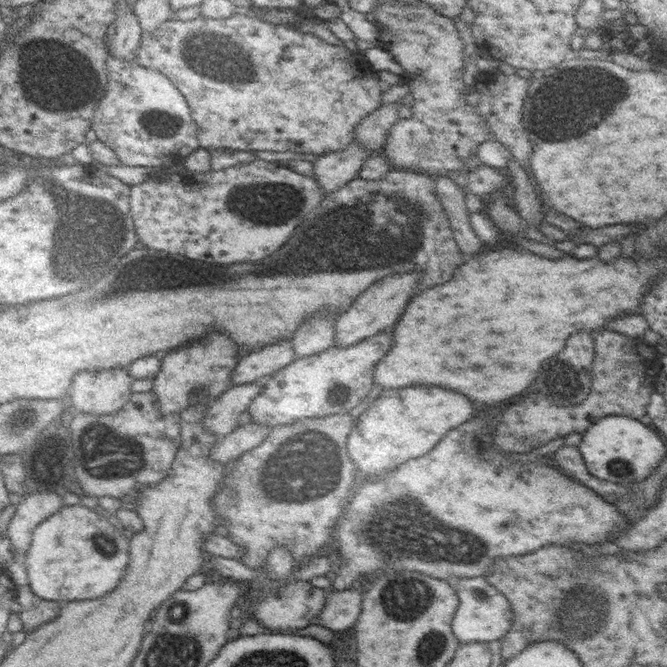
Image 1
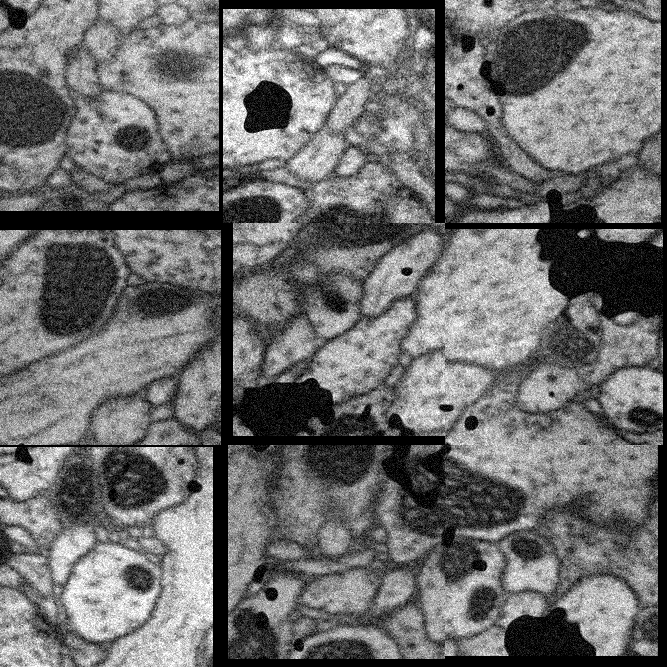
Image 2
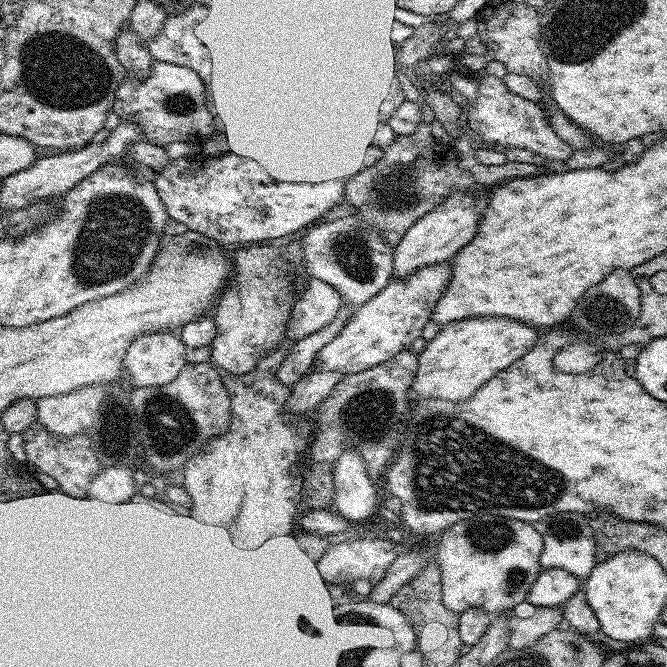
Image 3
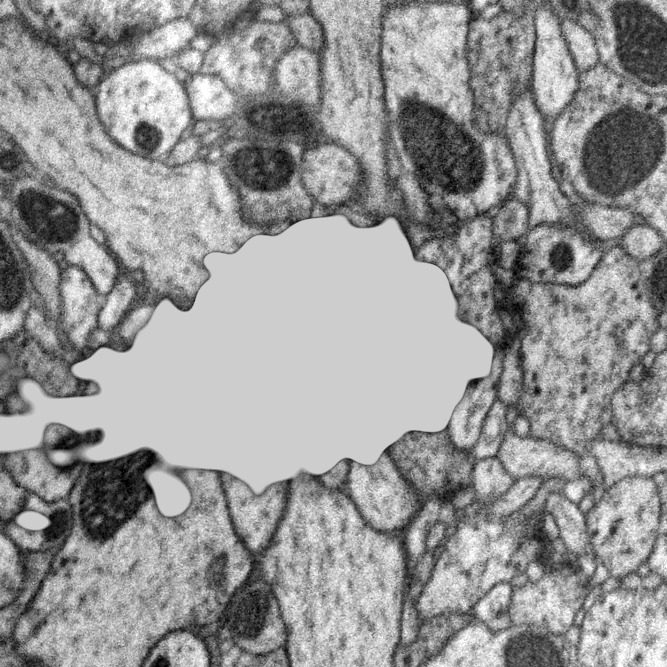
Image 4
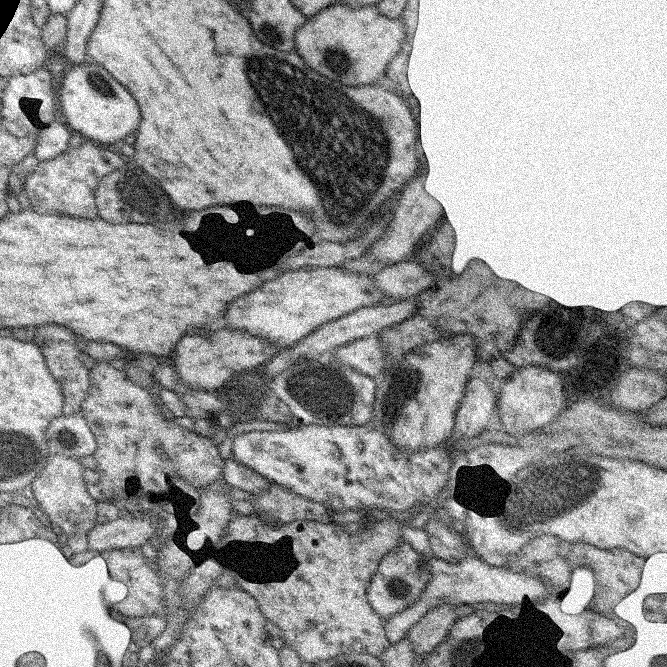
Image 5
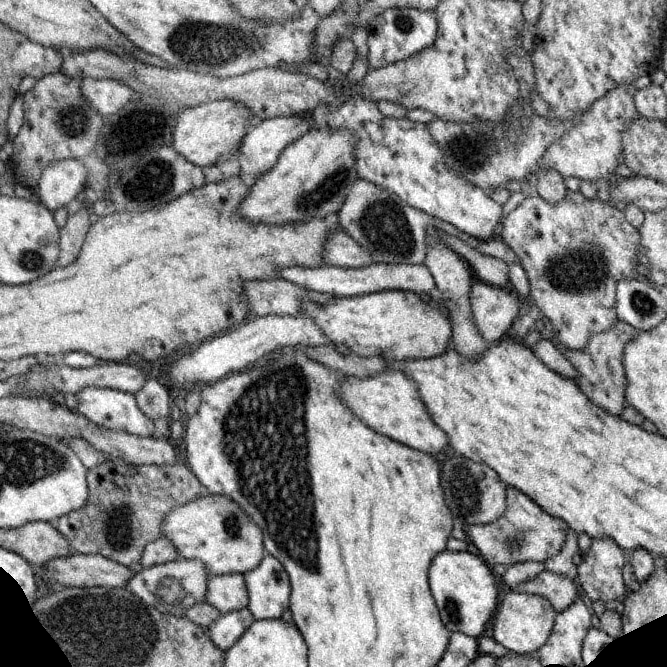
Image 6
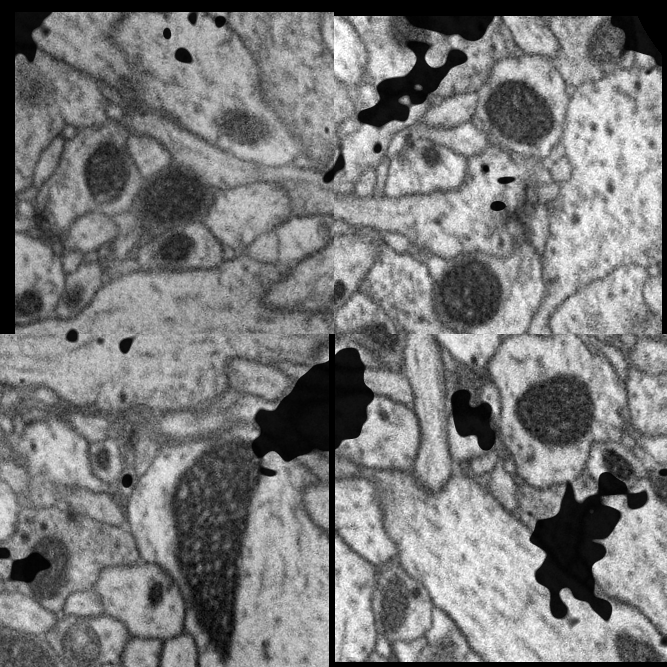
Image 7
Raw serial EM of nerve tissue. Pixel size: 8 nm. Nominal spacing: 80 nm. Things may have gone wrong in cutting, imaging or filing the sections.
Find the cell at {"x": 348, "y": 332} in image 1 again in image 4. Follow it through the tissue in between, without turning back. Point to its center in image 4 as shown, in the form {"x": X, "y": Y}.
{"x": 385, "y": 502}

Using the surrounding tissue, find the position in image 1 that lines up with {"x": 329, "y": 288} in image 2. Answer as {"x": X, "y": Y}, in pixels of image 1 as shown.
{"x": 318, "y": 303}

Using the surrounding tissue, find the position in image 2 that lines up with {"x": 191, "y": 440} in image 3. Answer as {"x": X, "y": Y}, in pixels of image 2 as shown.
{"x": 155, "y": 487}

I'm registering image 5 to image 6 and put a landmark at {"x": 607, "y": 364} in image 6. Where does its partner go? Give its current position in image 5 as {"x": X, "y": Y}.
{"x": 65, "y": 369}

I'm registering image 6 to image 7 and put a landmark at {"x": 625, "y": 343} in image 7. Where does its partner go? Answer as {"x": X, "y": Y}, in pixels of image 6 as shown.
{"x": 632, "y": 188}

